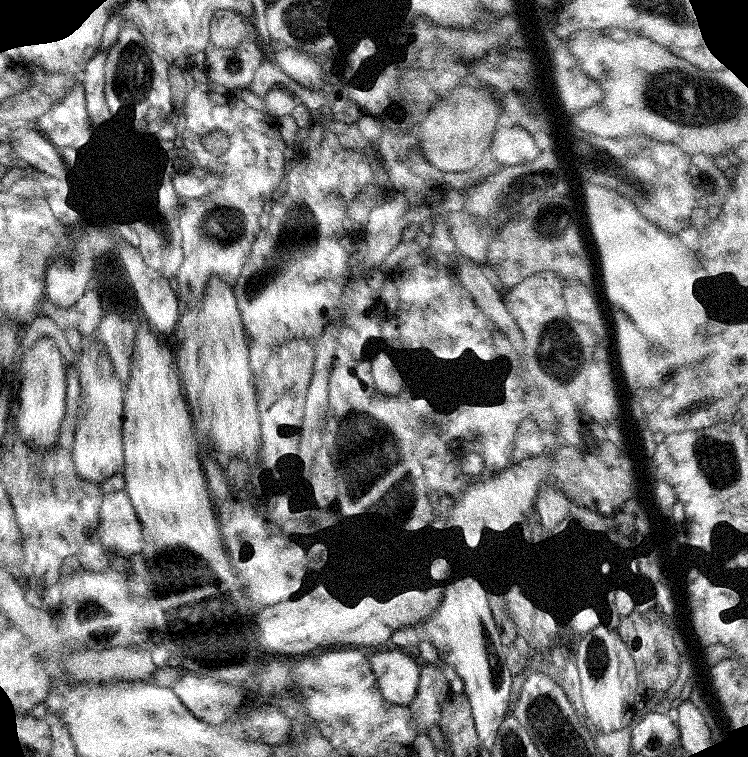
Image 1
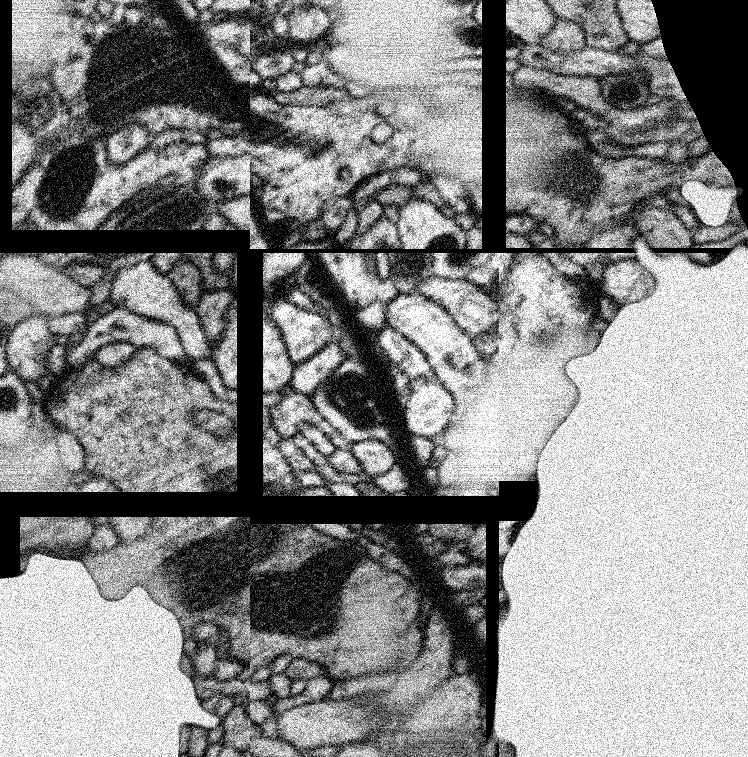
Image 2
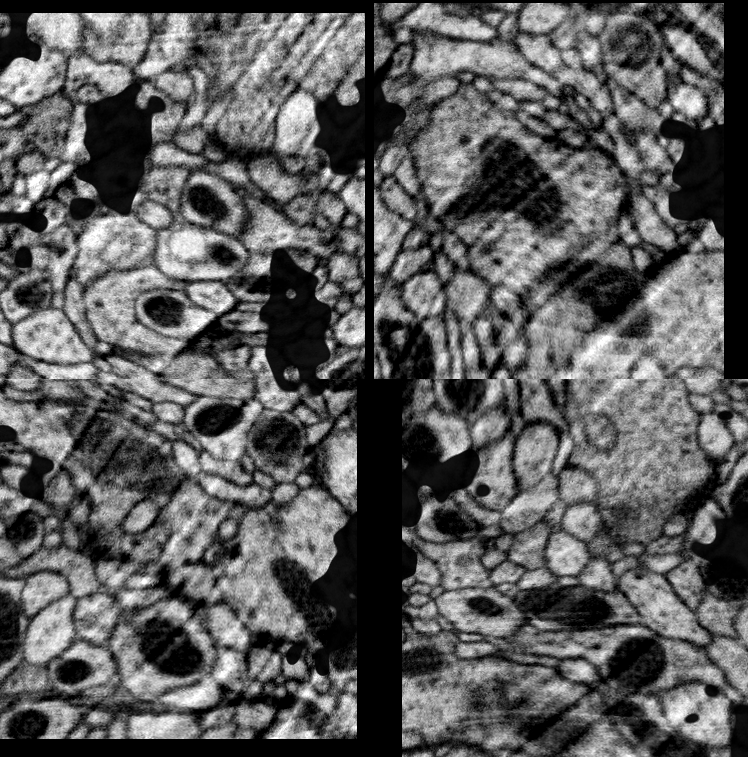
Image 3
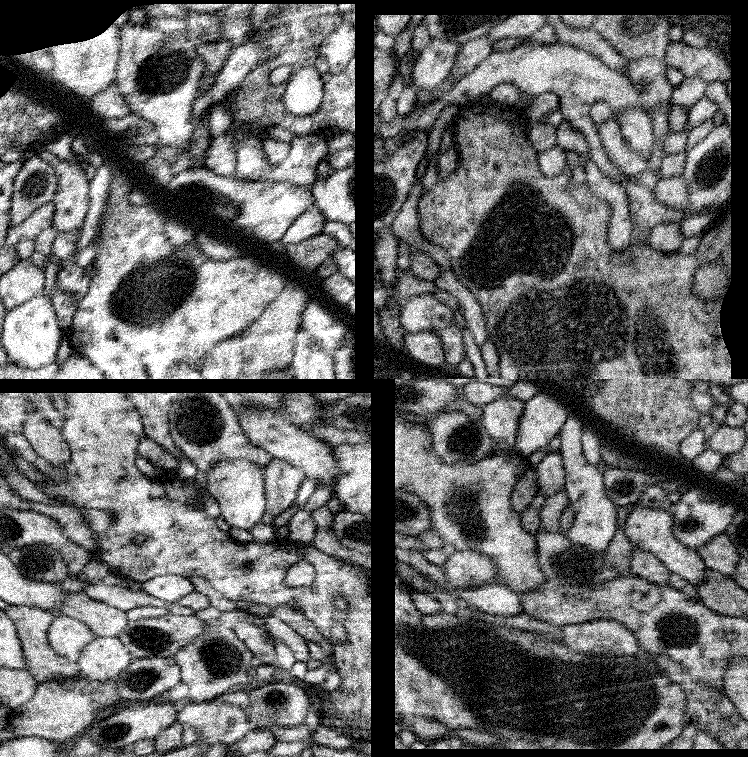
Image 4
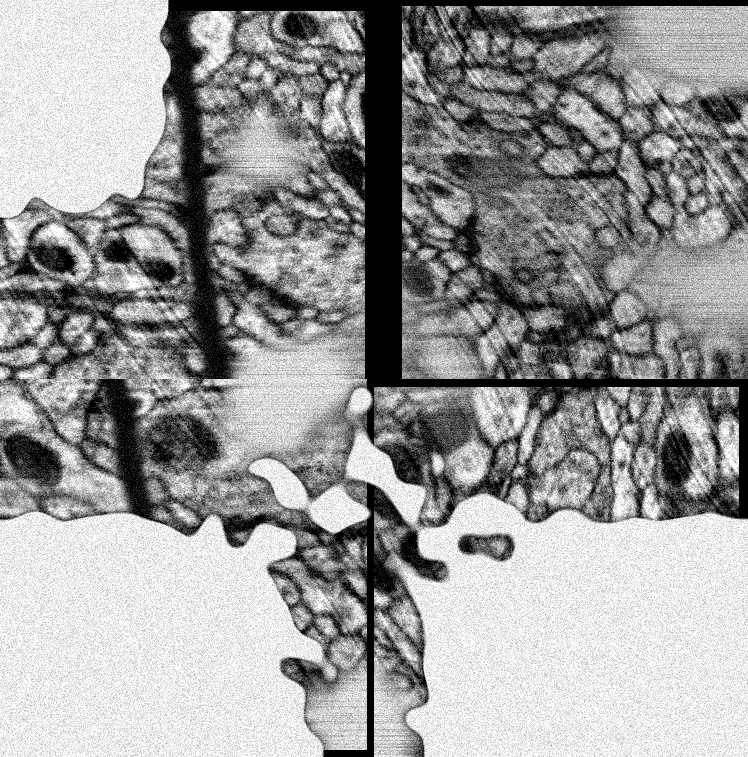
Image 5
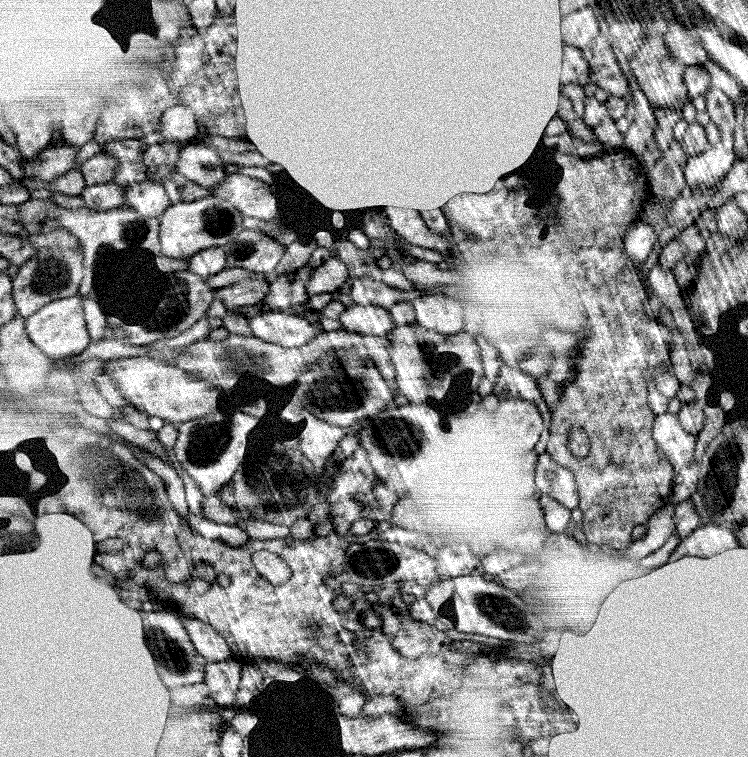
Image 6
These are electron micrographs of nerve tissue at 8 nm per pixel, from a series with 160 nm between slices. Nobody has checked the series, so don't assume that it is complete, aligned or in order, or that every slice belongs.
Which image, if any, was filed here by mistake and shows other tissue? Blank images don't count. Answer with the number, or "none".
1

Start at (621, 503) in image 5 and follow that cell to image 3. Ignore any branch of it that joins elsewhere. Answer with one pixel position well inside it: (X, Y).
(714, 439)

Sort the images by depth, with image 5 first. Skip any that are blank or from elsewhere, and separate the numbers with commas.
5, 6, 3, 2, 4

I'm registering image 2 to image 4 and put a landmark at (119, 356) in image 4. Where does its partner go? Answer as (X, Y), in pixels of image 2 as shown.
(549, 287)

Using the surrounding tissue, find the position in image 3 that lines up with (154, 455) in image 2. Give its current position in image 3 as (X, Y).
(652, 399)

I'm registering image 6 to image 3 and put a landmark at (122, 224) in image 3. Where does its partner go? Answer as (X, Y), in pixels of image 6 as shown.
(133, 211)

